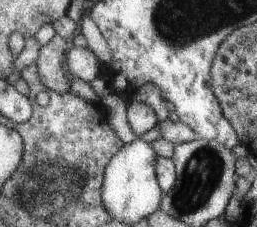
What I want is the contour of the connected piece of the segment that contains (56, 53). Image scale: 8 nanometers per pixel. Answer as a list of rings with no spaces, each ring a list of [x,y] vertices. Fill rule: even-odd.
[[[58,34],[46,46],[41,47],[35,63],[38,67],[38,76],[46,88],[56,92],[70,90],[71,79],[63,68],[69,47],[70,43]]]

